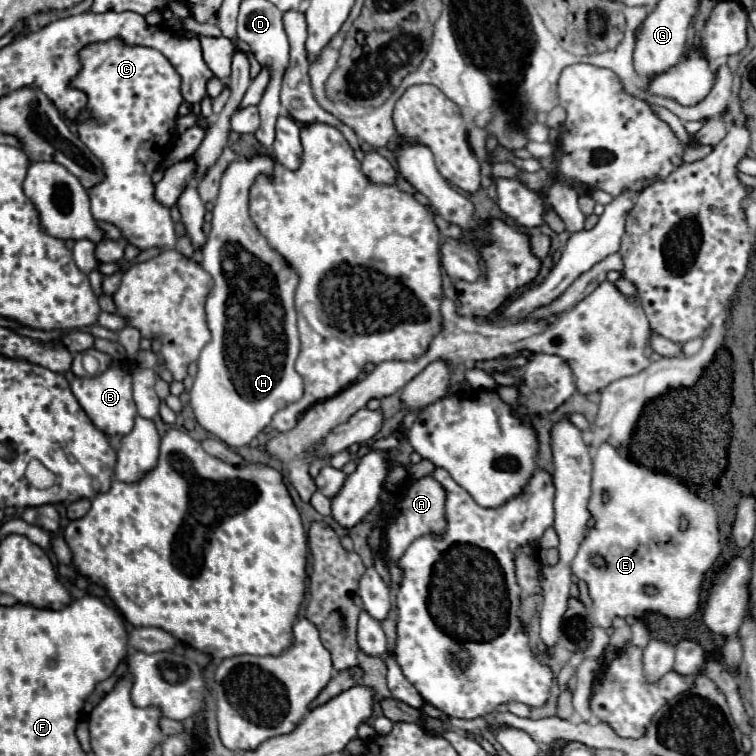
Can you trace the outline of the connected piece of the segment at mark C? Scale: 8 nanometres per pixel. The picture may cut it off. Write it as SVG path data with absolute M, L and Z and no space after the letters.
M120 40L86 46L80 52L82 70L72 86L86 92L88 106L78 118L80 140L100 158L106 180L90 190L96 222L114 224L128 244L144 250L150 246L174 248L176 232L170 210L152 198L152 172L176 140L176 116L182 104L180 76L174 66L158 58L152 48L124 46Z

